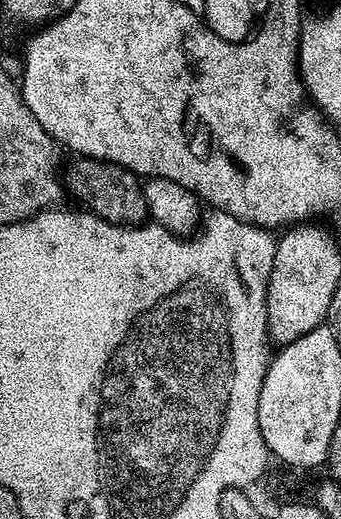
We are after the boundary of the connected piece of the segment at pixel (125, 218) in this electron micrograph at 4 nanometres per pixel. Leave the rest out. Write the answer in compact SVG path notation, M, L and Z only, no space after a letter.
M93 156L73 159L73 164L63 169L62 183L67 195L81 200L83 207L93 216L108 221L109 224L139 226L149 219L144 185L135 172L126 170L120 164L109 160L96 160Z

